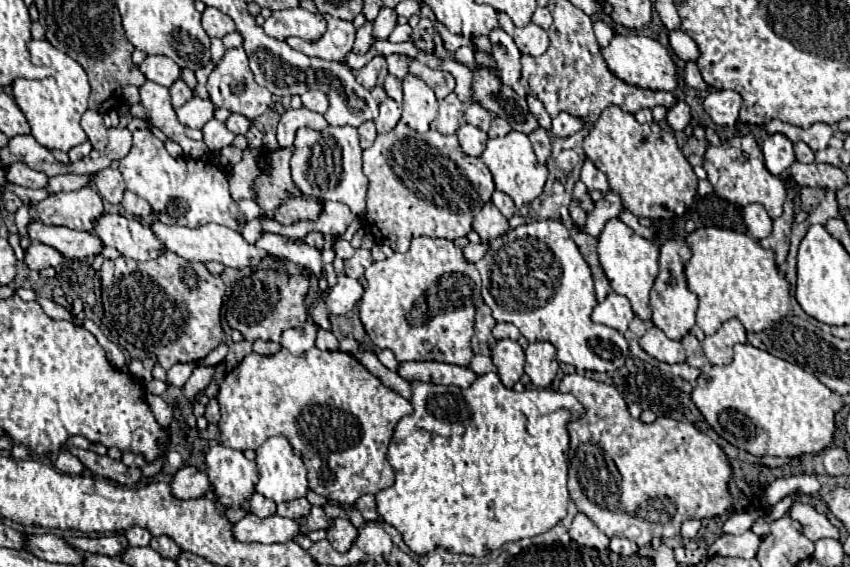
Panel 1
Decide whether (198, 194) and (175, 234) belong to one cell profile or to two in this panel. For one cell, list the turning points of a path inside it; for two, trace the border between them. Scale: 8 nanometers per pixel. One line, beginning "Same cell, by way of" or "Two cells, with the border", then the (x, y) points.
Two cells, with the border (155, 218), (168, 225), (183, 225), (184, 227), (191, 228), (201, 227), (202, 225), (214, 222), (242, 234)

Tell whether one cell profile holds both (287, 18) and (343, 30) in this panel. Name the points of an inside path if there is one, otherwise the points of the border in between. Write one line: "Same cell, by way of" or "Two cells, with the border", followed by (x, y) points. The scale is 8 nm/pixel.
Two cells, with the border (285, 42), (290, 37), (299, 37), (309, 42), (318, 41), (327, 29), (324, 14)

